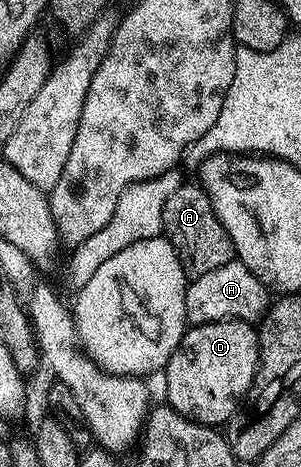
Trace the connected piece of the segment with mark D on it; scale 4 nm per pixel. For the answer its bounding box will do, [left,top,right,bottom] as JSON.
[166,321,259,427]

